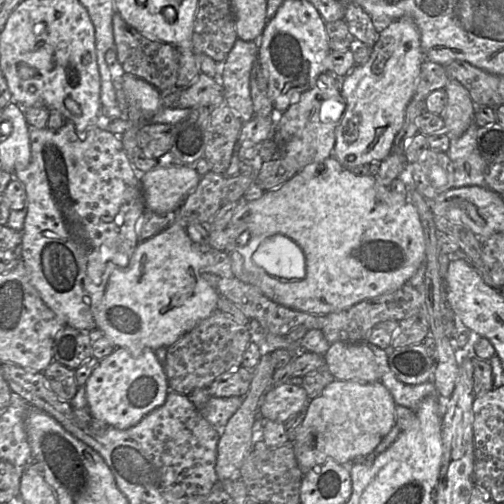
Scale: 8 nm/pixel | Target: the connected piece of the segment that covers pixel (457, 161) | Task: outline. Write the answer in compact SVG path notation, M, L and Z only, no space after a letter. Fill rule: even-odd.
M475 121L458 138L450 139L447 155L454 167L453 188L463 186L487 187L485 171L489 163L477 148L477 129Z

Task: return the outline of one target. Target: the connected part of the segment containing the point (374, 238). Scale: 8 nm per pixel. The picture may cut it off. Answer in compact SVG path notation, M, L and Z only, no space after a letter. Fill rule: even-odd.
M329 156L321 163L312 163L306 165L302 170L300 170L297 174L284 182L278 188L265 191L264 194L257 200L248 202L243 199L239 201L237 209L231 218L230 225L241 224L247 225L247 230L245 231L249 231L249 239L243 245L238 244L235 250L229 253L234 276L245 283L254 285L273 302L310 314L327 315L338 312L347 309L361 301L397 290L406 282L408 282L408 280L413 276L413 274L417 271L425 259L425 240L423 227L421 225L417 209L409 200L409 189L408 198L402 197L399 194L391 192L388 187L379 184L376 176L359 176L354 174L350 169L342 166L334 156ZM274 234L283 234L288 236L301 248L305 256L304 278L299 280L279 279L269 275L262 268L254 264L253 255L258 249L259 245L265 239Z

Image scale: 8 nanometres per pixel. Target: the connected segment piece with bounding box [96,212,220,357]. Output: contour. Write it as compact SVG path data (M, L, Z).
M174 212L171 215L171 223L160 233L152 236L151 238L140 241L135 248L129 264L123 268L116 268L109 277L102 302L99 305L96 315L97 330L99 331L99 334L103 334L108 337L116 347L127 349L134 357L140 356L145 348L149 348L153 351L164 346L168 348L184 334L192 330L198 323L208 318L216 310L218 310L217 303L220 294L202 277L202 268L206 266L206 254L204 253L204 250L211 247L198 247L190 239L185 230L186 223L187 222L181 220L177 212Z

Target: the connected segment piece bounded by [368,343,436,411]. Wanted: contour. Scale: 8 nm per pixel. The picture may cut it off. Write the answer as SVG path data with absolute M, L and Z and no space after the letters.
M368 343L368 346L374 353L381 383L390 392L396 405L416 411L424 398L436 396L436 388L432 381L427 381L418 385L408 385L400 382L390 369L388 352L370 343Z

